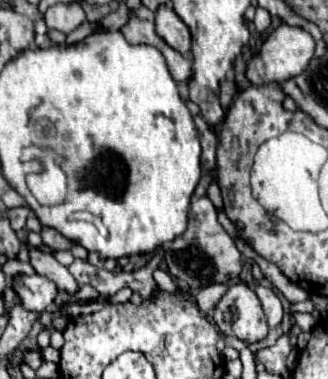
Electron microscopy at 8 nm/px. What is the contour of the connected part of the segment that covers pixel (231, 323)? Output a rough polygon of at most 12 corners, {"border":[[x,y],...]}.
{"border":[[237,283],[215,305],[223,335],[245,343],[269,331],[257,295]]}

